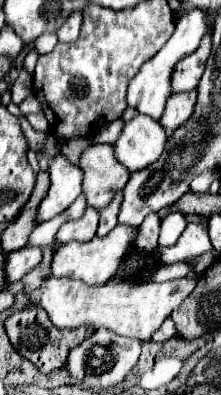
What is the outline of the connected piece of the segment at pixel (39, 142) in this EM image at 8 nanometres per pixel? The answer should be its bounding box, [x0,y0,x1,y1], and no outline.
[18,116,50,151]

